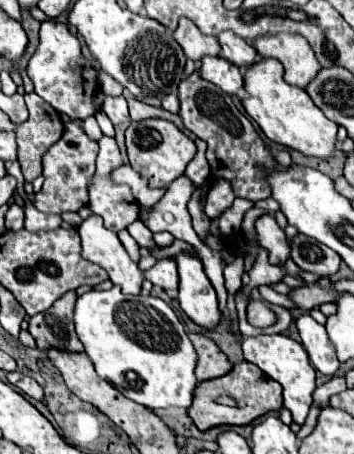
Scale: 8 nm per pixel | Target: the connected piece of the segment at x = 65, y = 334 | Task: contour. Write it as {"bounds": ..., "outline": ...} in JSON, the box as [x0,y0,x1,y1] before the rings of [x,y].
{"bounds":[29,291,83,351],"outline":[[[67,291],[49,311],[37,313],[29,319],[29,333],[35,337],[37,347],[61,347],[63,351],[83,351],[81,341],[73,327],[73,307],[77,293]]]}

